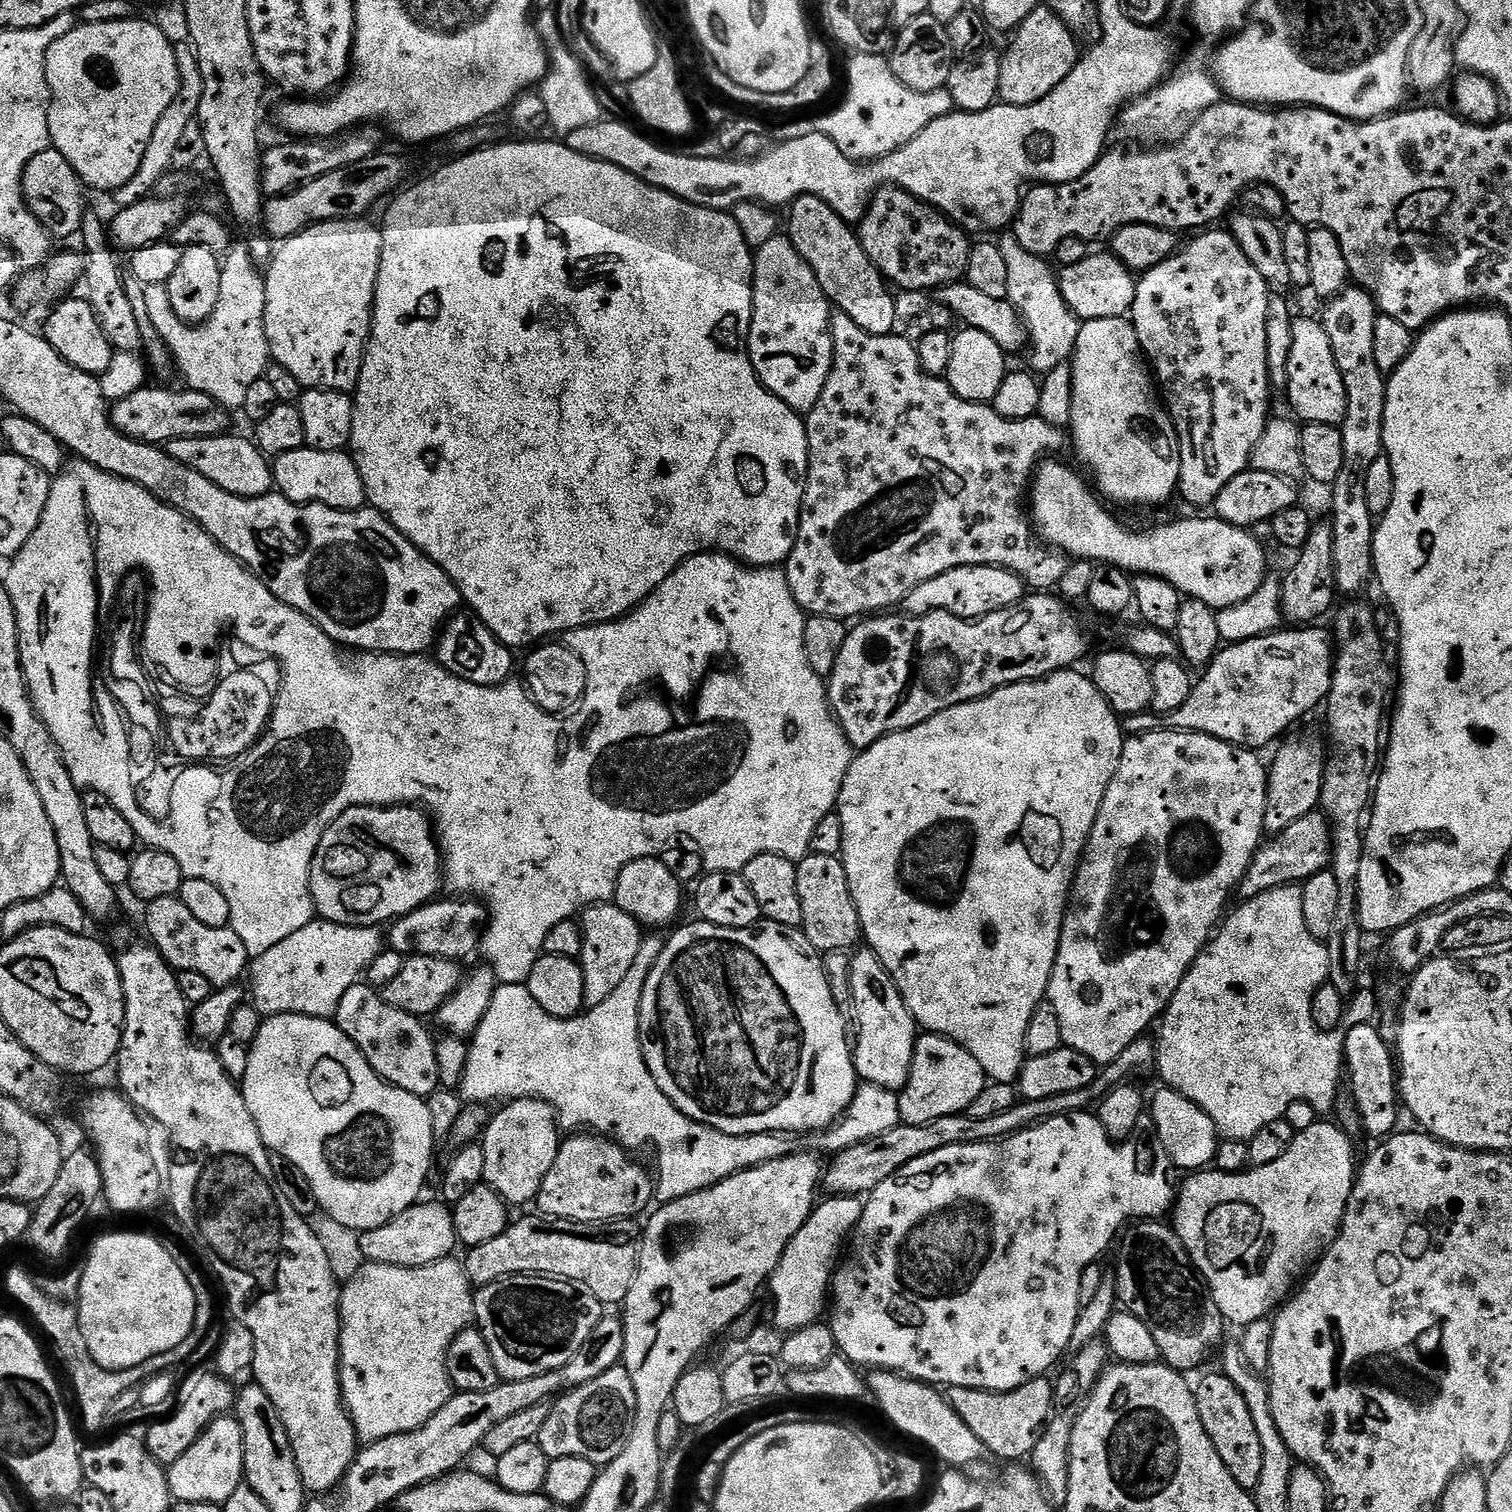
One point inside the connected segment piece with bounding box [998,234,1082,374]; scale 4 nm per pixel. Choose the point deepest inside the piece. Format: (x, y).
(1033, 287)

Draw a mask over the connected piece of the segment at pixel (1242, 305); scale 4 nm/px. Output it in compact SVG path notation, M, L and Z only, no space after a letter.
M1204 230L1199 233L1197 240L1192 240L1183 245L1176 255L1171 256L1166 262L1154 266L1149 272L1143 273L1136 281L1136 297L1130 313L1130 319L1134 330L1138 334L1138 342L1144 353L1151 371L1154 373L1155 383L1162 393L1163 403L1172 418L1172 424L1180 439L1180 483L1178 485L1179 499L1184 499L1188 504L1211 505L1218 498L1222 486L1230 482L1238 474L1249 471L1254 442L1262 438L1264 428L1270 419L1268 413L1268 367L1266 366L1266 306L1270 295L1270 287L1258 274L1254 262L1242 254L1242 246L1232 237L1231 231L1212 232L1216 230Z

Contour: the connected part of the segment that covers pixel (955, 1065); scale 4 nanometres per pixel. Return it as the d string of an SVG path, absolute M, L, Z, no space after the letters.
M924 1034L919 1037L914 1046L914 1062L910 1066L910 1078L906 1086L901 1088L898 1095L900 1097L900 1122L910 1126L924 1126L938 1118L946 1118L947 1115L958 1115L967 1113L970 1102L982 1094L986 1077L978 1058L970 1054L958 1042L947 1040L945 1036L934 1036Z

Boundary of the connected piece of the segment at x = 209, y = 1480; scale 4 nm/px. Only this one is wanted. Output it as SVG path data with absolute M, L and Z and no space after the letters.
M225 1414L205 1430L167 1469L168 1485L172 1491L173 1501L185 1504L186 1502L210 1502L224 1505L226 1498L238 1490L238 1486L245 1483L244 1478L244 1435L242 1426L237 1422L235 1415Z

